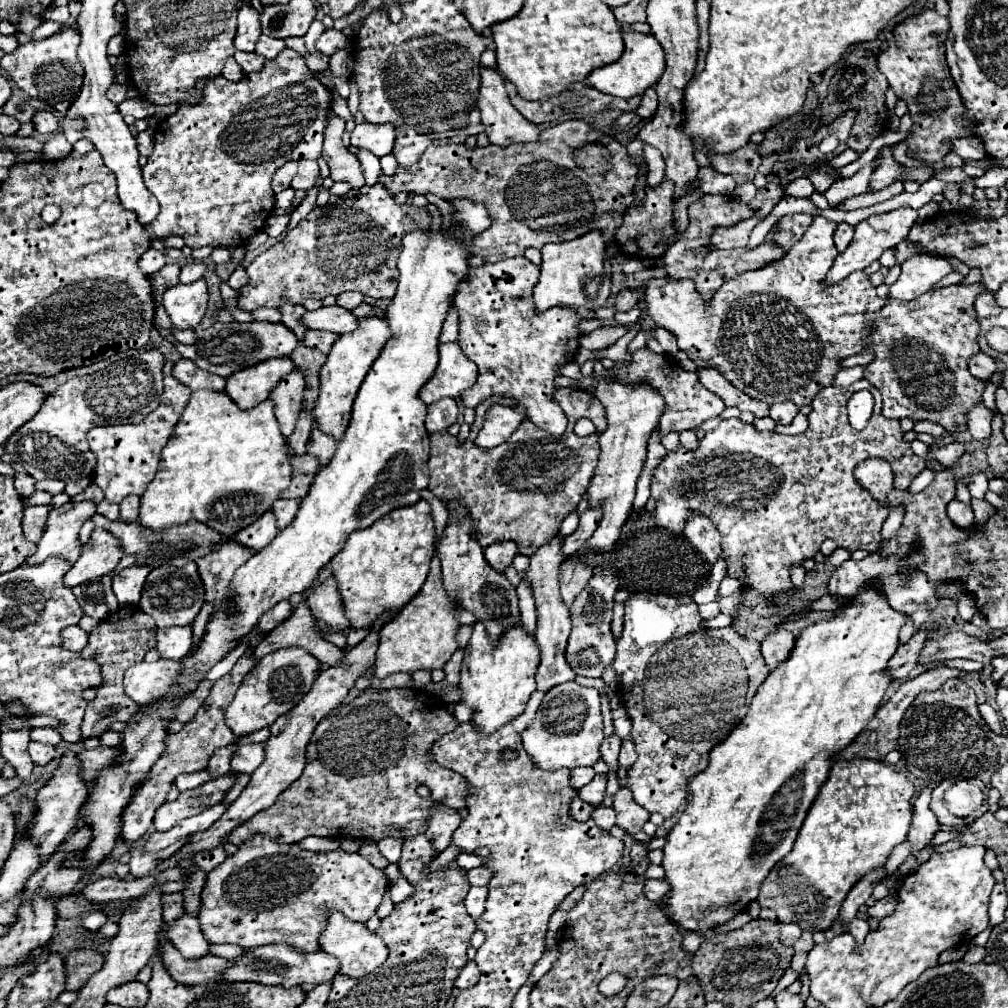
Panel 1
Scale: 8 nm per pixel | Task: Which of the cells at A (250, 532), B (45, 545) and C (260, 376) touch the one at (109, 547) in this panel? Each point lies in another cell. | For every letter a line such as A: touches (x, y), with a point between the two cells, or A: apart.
A: apart
B: touches (79, 554)
C: apart

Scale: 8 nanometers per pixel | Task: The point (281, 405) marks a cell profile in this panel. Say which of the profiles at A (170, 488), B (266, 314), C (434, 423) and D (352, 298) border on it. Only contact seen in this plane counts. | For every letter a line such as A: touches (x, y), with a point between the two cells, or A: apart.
A: touches (276, 418)
B: apart
C: apart
D: apart

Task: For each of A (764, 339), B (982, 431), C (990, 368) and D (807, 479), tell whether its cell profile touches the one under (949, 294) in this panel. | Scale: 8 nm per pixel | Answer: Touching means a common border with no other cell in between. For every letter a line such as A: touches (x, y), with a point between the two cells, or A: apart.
A: touches (886, 304)
B: touches (969, 414)
C: touches (970, 370)
D: touches (881, 400)

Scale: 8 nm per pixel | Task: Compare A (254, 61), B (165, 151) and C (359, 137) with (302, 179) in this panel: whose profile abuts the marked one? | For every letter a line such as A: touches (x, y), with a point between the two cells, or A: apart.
A: apart
B: touches (307, 158)
C: apart

